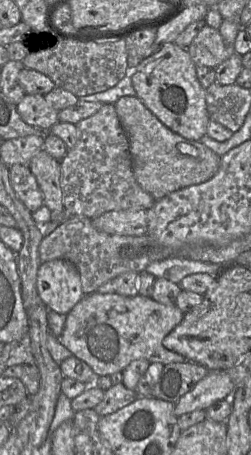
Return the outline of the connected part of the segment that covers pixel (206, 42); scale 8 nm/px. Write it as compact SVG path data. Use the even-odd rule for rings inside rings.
M207 24L192 40L187 50L196 67L211 68L216 68L235 52L234 46L224 41L219 29Z

